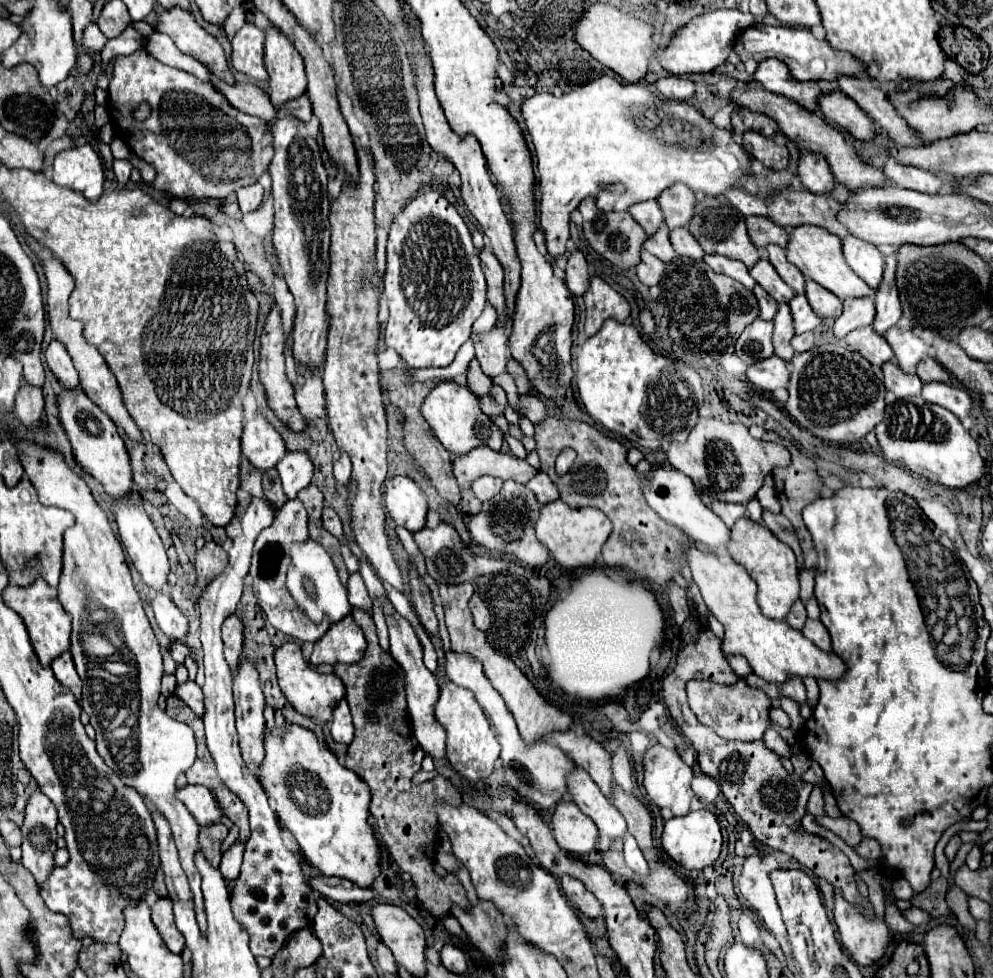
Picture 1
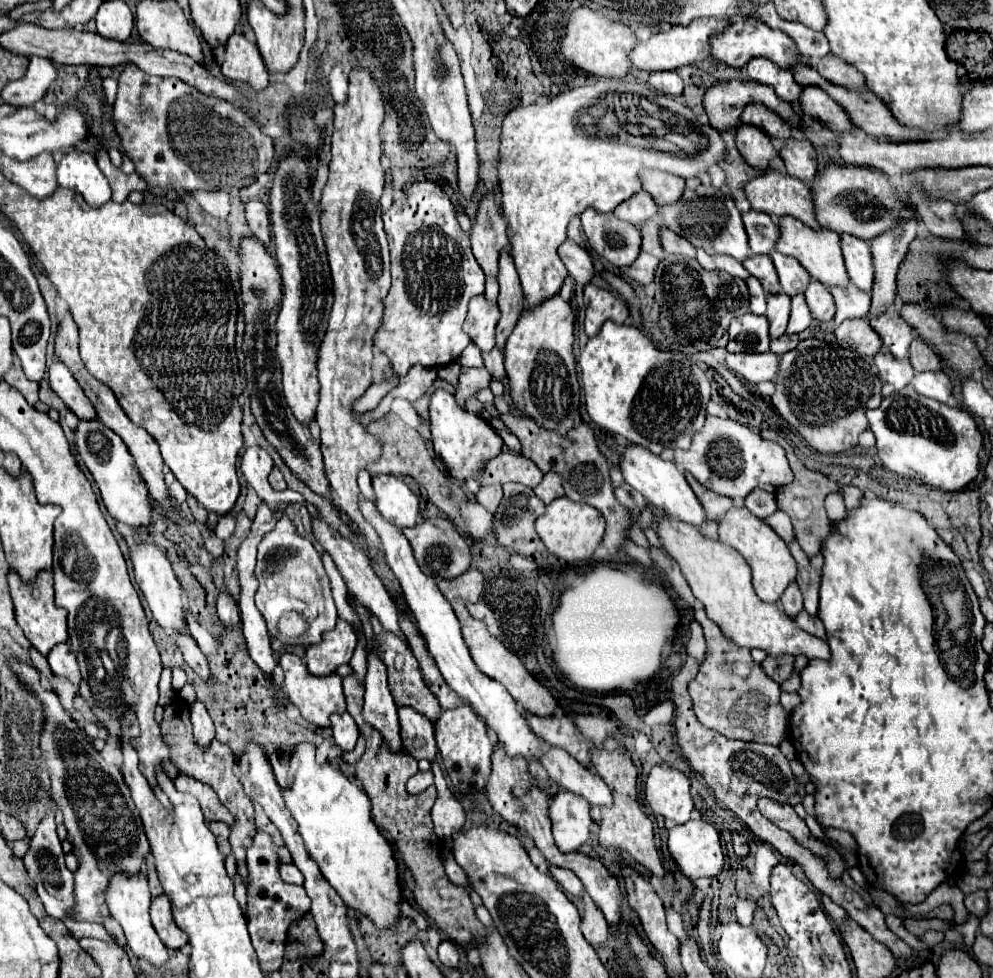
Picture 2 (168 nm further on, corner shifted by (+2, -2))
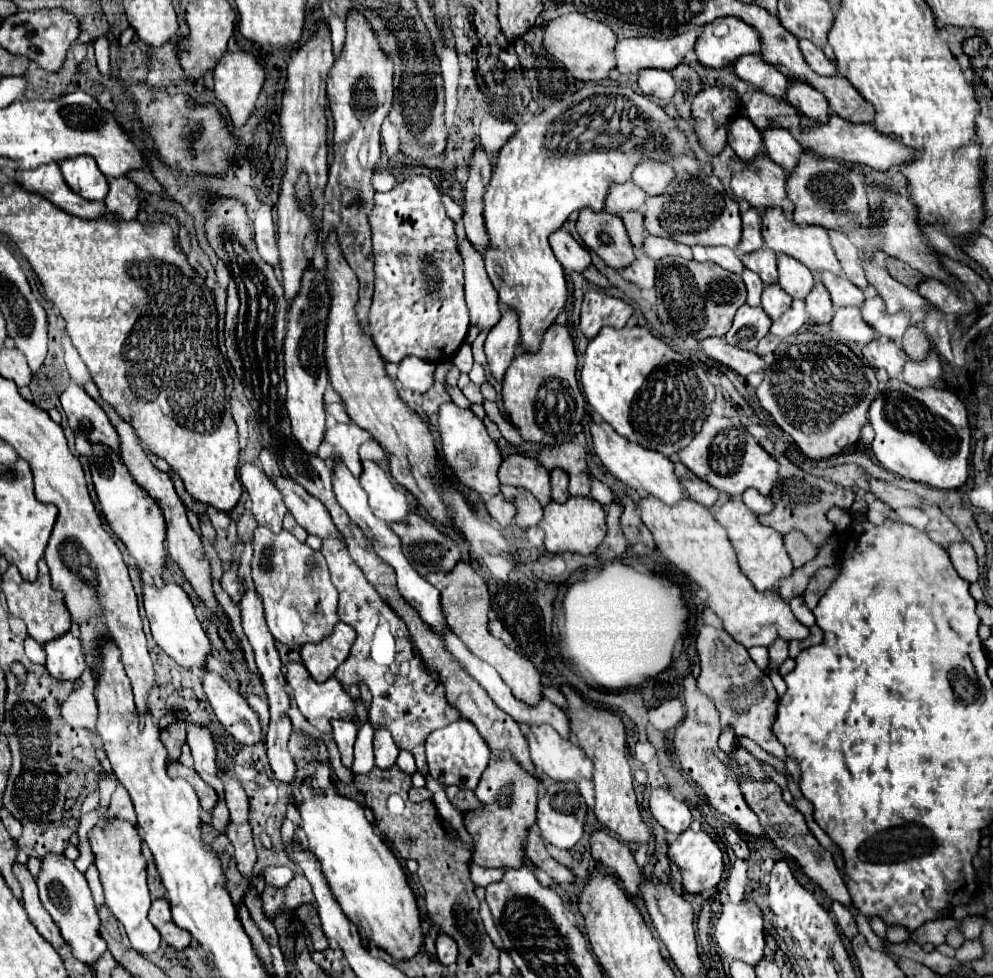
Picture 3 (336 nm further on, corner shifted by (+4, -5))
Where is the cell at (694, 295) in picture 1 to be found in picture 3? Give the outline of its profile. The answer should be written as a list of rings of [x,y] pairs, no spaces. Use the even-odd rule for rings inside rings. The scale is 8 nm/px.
[[[664,258],[662,264],[656,268],[656,292],[658,292],[658,318],[662,324],[672,324],[676,330],[682,330],[686,336],[694,336],[696,340],[704,340],[704,338],[712,338],[712,336],[718,336],[718,338],[724,338],[732,326],[732,318],[734,318],[734,312],[746,302],[746,286],[742,282],[742,278],[738,274],[732,274],[712,262],[694,262],[694,260],[684,260],[684,258]]]

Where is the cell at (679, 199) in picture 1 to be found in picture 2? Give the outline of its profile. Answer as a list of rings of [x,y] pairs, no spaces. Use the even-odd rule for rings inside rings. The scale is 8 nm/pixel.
[[[654,169],[640,171],[640,181],[642,181],[644,191],[648,191],[658,205],[676,203],[676,199],[682,197],[684,187],[686,187],[684,179],[680,179],[680,177],[672,175],[672,173],[654,171]]]

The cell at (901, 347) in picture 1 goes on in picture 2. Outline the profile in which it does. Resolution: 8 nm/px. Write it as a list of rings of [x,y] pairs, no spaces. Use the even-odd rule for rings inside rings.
[[[894,307],[884,311],[882,315],[872,317],[870,325],[880,335],[882,343],[888,351],[892,351],[900,359],[908,357],[908,347],[914,339],[914,333],[912,333],[914,329],[898,315],[898,311]]]

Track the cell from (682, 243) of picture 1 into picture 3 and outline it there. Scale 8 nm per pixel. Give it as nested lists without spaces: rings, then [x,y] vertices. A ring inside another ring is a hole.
[[[648,236],[644,242],[644,250],[654,260],[660,260],[664,256],[682,256],[686,260],[692,258],[692,250],[688,246],[674,242],[670,238],[660,238],[660,236]]]

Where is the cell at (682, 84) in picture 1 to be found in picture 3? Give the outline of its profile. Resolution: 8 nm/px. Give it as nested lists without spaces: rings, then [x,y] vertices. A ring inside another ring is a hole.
[[[642,70],[638,76],[638,86],[644,94],[650,94],[662,102],[670,102],[676,94],[676,82],[670,72],[664,70]]]

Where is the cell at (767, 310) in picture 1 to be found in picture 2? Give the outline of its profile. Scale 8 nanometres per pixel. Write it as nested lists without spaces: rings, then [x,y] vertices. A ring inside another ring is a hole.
[[[748,277],[746,279],[748,289],[750,289],[750,311],[756,315],[764,315],[766,313],[766,293],[760,285],[760,281],[756,277]]]

